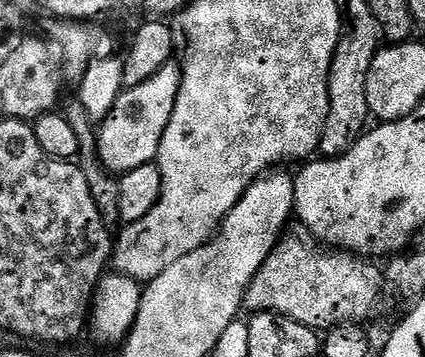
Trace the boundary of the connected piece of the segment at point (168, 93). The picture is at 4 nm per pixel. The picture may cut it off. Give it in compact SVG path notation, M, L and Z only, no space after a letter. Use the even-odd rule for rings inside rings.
M170 62L142 81L142 85L121 91L118 101L114 101L114 109L110 109L98 127L98 153L101 163L109 171L123 173L155 160L162 145L162 135L166 133L166 125L170 125L170 113L174 113L174 101L178 101L183 76L183 70L175 62Z

